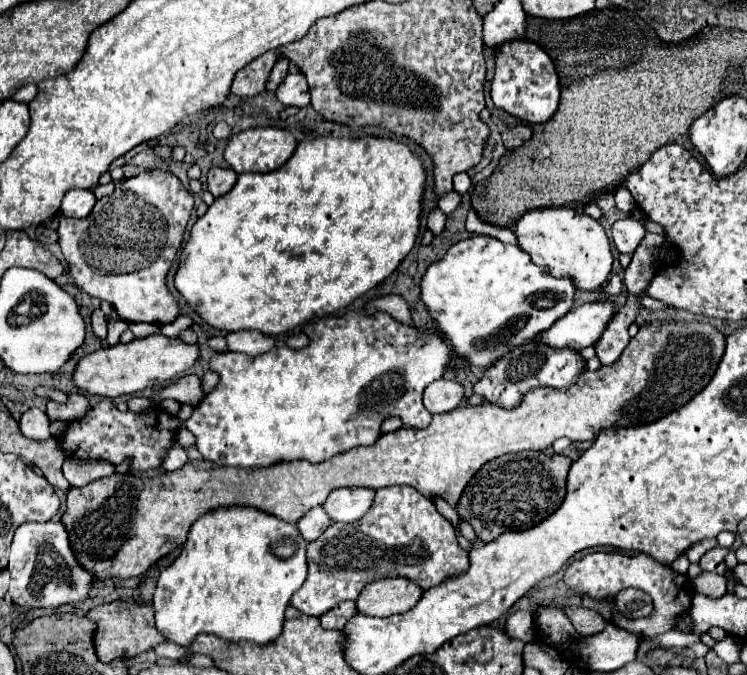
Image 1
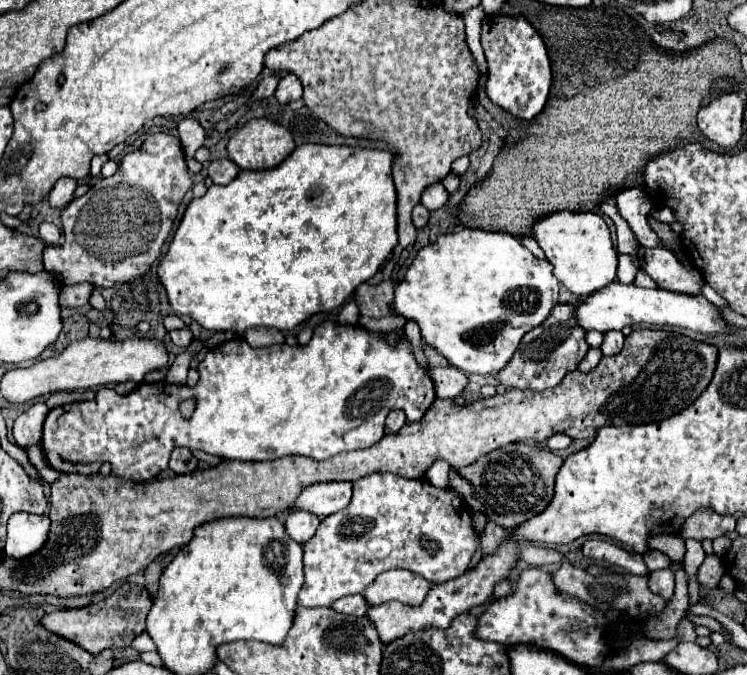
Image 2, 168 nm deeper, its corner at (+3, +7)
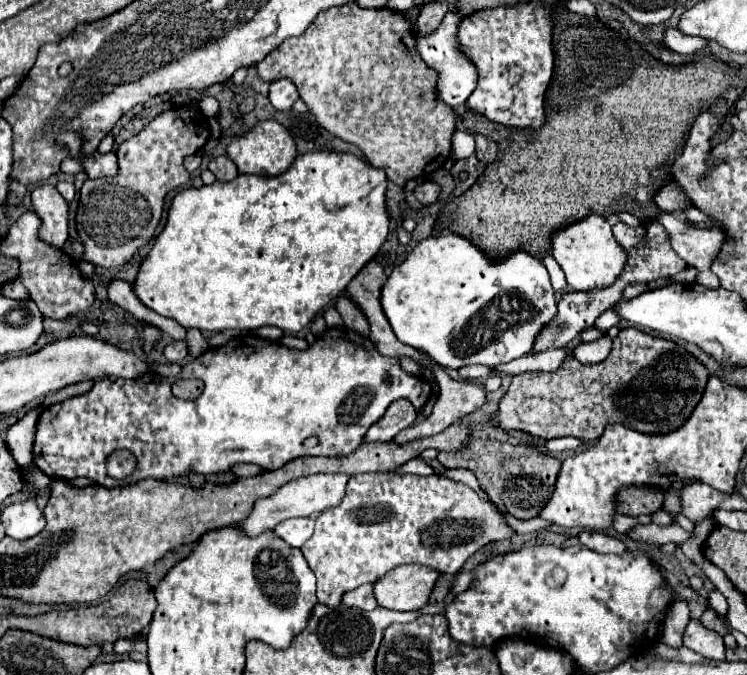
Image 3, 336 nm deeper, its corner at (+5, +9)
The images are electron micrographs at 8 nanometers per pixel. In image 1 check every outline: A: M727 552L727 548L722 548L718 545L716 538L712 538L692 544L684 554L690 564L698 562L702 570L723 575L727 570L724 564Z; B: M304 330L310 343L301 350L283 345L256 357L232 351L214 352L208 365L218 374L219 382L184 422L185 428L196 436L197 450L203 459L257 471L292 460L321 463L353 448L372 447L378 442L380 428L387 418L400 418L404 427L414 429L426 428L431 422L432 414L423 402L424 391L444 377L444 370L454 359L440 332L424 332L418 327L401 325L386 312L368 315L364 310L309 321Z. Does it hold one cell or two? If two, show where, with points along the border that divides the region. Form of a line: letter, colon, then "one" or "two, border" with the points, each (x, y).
A: two, border (718, 545), (707, 549), (698, 559), (698, 563)
B: one

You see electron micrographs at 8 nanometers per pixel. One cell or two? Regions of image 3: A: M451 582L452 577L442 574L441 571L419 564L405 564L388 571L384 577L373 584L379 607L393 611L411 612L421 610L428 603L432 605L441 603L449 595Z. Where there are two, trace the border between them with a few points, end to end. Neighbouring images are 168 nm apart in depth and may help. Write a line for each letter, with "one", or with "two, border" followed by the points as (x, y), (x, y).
A: two, border (444, 575), (431, 590), (429, 602)

